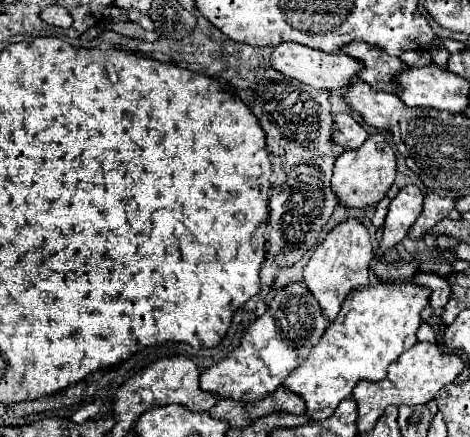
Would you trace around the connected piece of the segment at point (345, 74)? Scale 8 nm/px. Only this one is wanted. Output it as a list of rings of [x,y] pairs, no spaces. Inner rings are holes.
[[[282,42],[272,52],[272,66],[278,72],[282,72],[288,78],[294,78],[298,82],[304,82],[304,84],[314,82],[314,88],[318,88],[318,90],[344,90],[344,88],[348,88],[356,80],[356,74],[362,68],[362,62],[358,62],[356,58],[350,58],[344,52],[326,54],[322,50],[312,50],[312,48],[302,46],[302,44]]]

